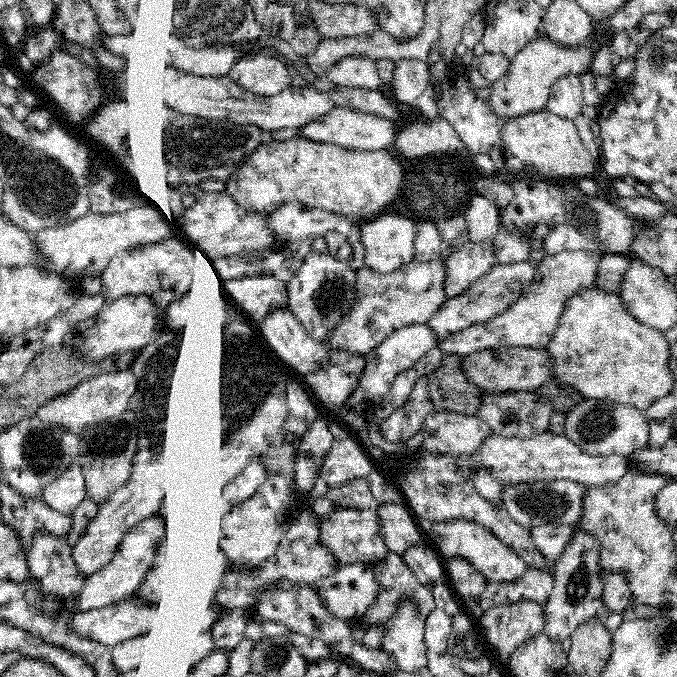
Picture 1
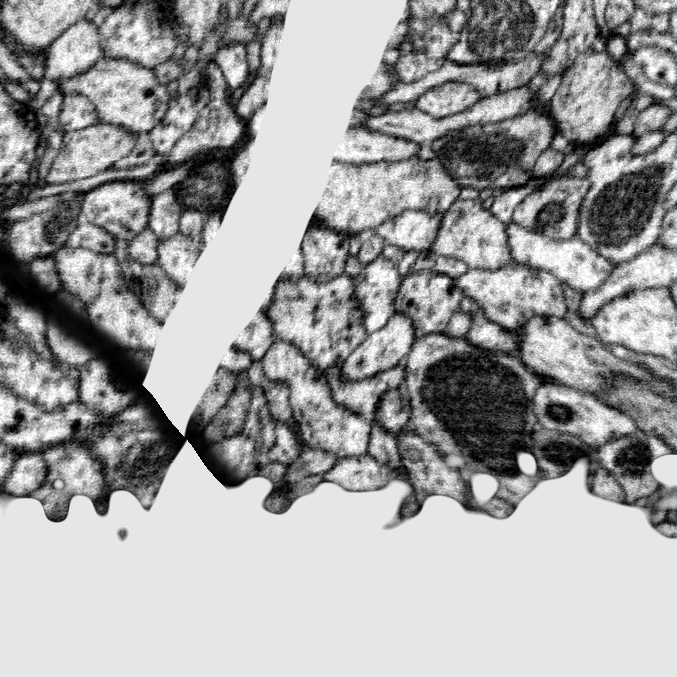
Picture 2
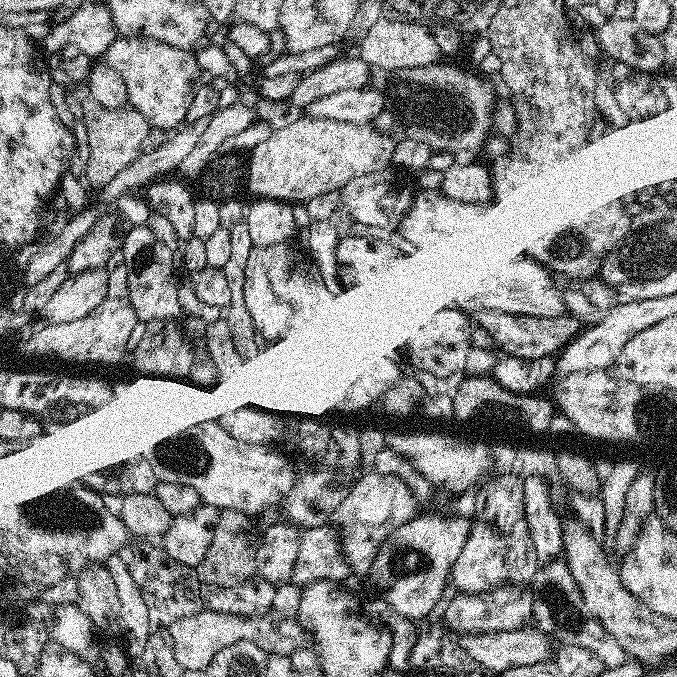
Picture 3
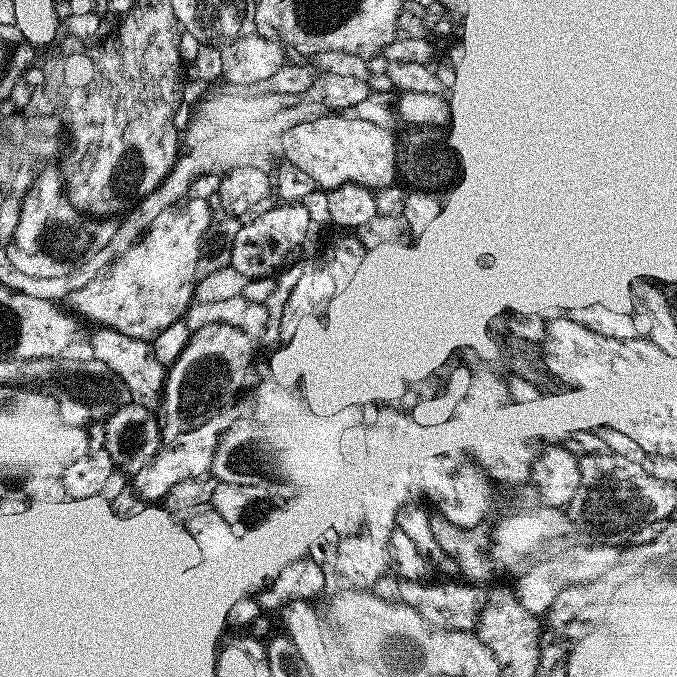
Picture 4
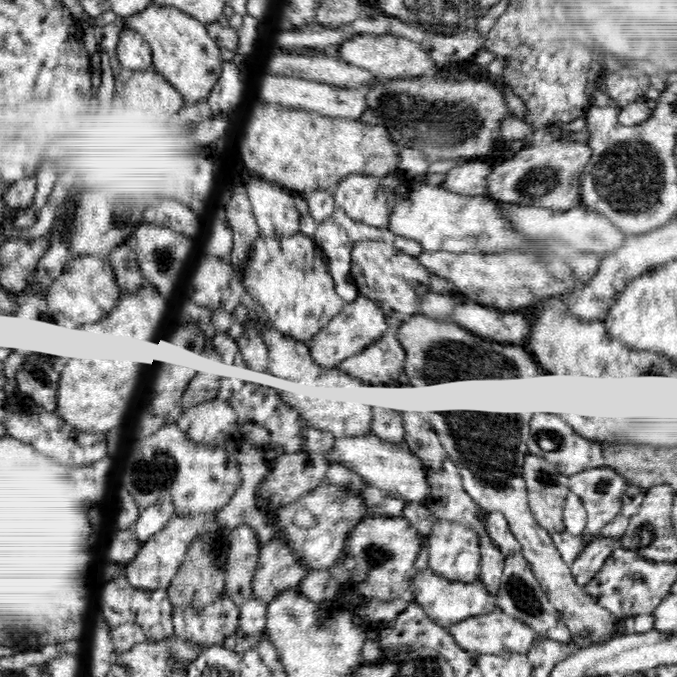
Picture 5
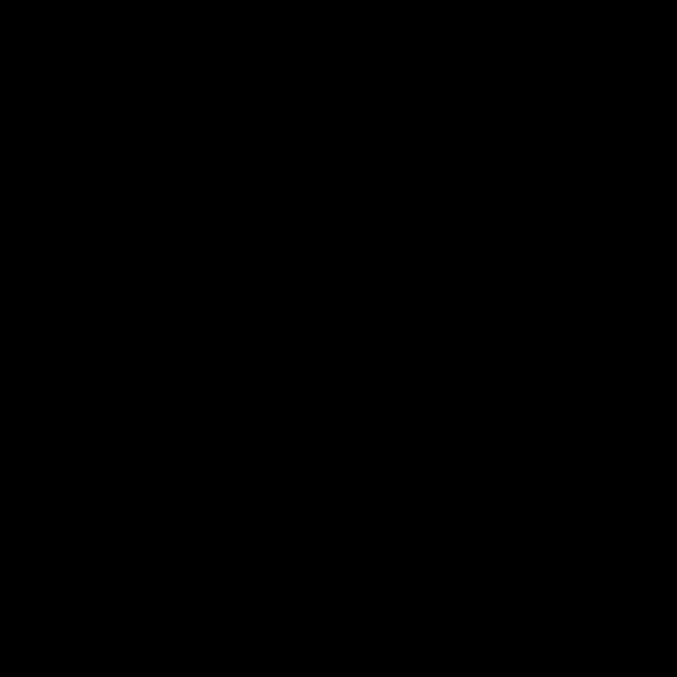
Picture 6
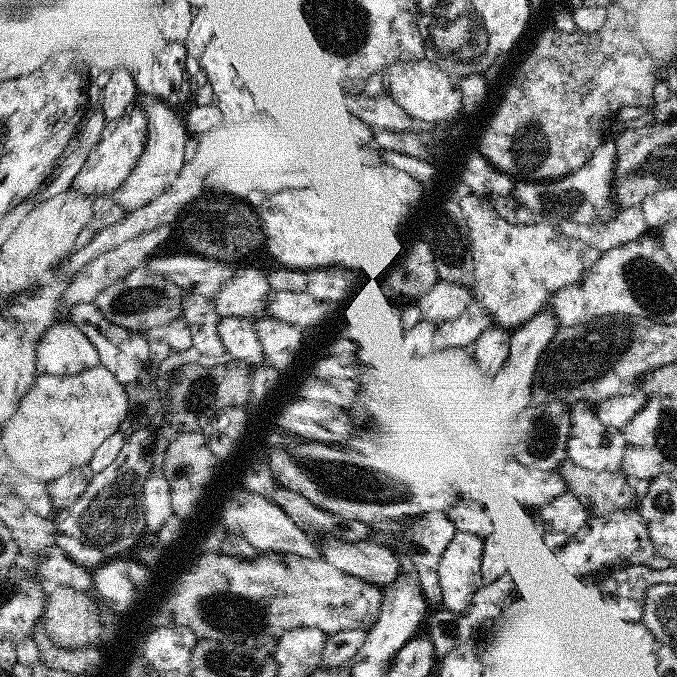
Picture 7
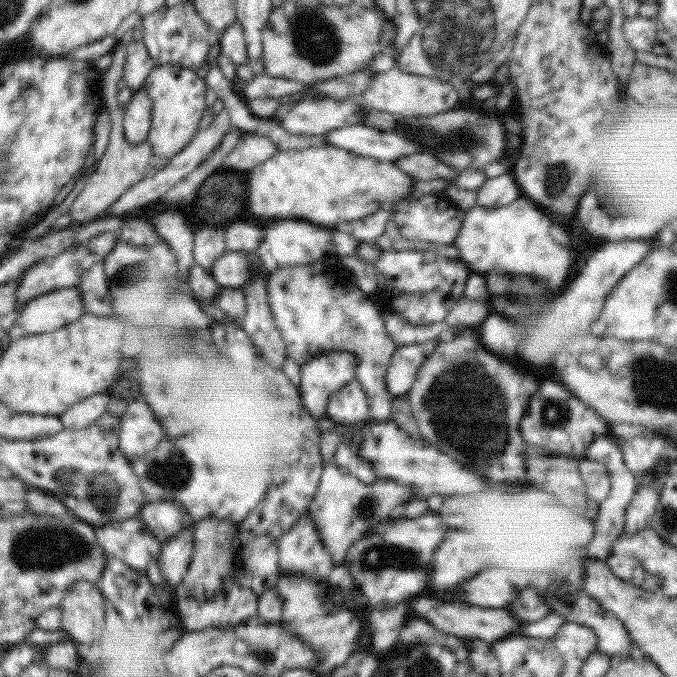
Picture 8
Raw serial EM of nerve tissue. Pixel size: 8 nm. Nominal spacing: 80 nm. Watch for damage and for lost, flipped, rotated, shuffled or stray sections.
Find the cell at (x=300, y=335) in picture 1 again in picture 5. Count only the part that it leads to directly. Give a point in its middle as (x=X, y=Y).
(x=361, y=322)

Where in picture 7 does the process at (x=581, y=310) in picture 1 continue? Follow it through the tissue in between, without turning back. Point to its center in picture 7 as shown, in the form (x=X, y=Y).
(x=65, y=426)

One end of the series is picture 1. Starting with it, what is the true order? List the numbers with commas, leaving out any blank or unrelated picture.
1, 2, 5, 3, 8, 4, 7

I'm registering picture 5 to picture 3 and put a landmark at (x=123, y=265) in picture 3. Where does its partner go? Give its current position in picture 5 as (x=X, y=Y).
(x=138, y=262)

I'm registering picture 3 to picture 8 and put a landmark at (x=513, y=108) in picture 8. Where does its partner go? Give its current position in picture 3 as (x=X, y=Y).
(x=490, y=84)

